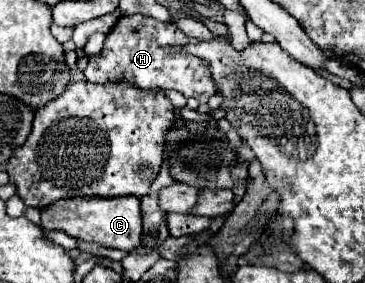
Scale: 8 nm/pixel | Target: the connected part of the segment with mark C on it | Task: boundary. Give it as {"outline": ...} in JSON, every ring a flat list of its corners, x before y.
{"outline":[[126,195,120,199,106,197,74,197,62,199,44,207,42,211,42,227,50,231,64,231,82,241,94,241,104,247,132,251,142,241,142,215,140,215,140,199,134,195]]}

